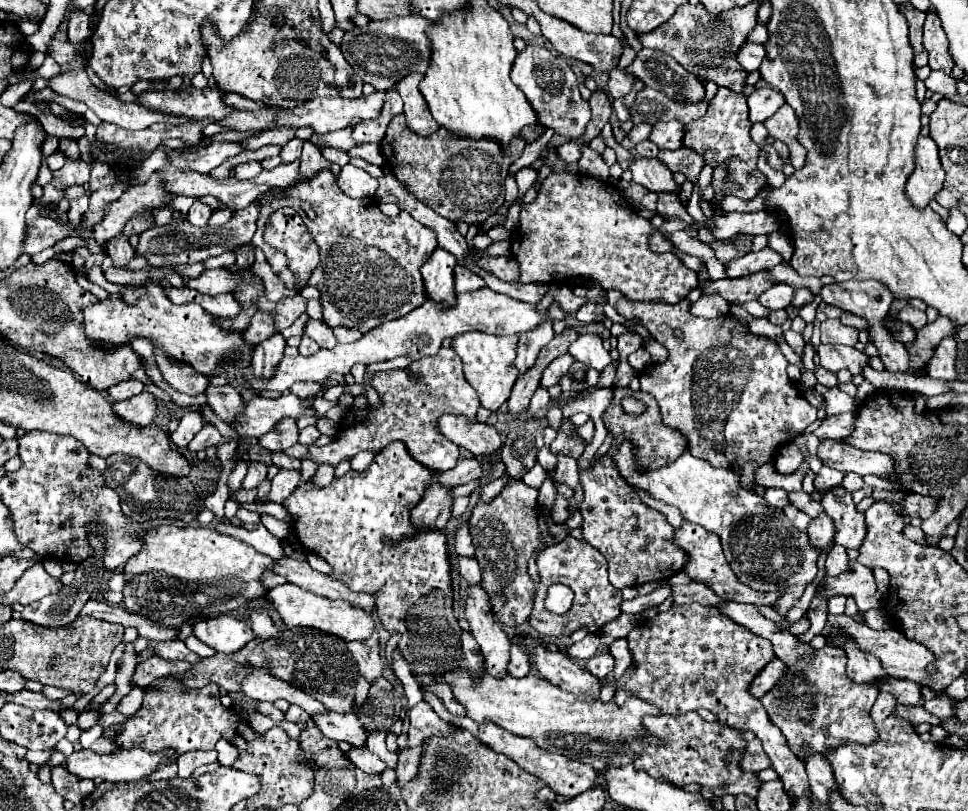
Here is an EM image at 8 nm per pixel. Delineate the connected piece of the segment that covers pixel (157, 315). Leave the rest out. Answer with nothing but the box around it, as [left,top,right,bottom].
[82,283,254,377]

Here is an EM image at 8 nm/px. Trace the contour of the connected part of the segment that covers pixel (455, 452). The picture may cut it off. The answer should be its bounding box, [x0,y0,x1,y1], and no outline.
[302,347,480,473]

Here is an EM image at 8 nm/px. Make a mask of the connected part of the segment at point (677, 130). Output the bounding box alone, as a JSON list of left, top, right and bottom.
[648,121,684,149]

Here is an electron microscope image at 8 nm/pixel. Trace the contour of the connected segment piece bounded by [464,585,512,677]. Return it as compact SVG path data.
M468 585L468 597L466 597L466 611L464 619L470 623L470 633L480 645L480 651L484 655L486 671L494 677L506 673L508 665L508 651L510 651L510 639L502 631L502 627L496 623L494 615L490 613L490 603L486 603L486 593L480 585Z

